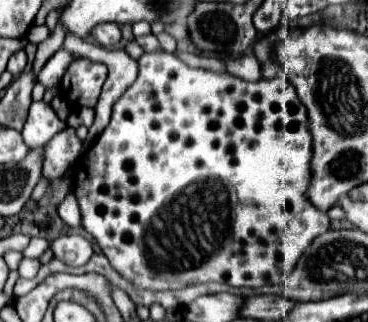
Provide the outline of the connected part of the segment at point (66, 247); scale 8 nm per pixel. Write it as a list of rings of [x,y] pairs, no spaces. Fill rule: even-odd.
[[[79,234],[59,236],[51,242],[51,250],[59,260],[63,260],[69,266],[83,266],[93,254],[91,242]]]

